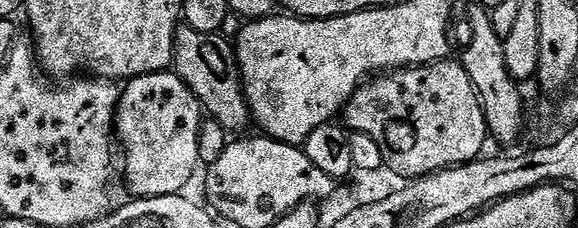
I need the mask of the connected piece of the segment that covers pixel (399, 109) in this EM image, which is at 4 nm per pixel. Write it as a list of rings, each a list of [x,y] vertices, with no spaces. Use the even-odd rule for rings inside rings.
[[[456,60],[430,62],[426,66],[410,66],[403,70],[393,70],[373,77],[371,80],[365,82],[363,86],[357,88],[354,96],[348,101],[347,106],[344,107],[342,118],[345,118],[343,121],[346,123],[349,131],[365,134],[366,136],[374,136],[374,141],[378,144],[378,148],[382,148],[385,167],[387,167],[389,171],[392,169],[394,173],[401,174],[404,180],[424,178],[427,174],[433,174],[439,170],[446,170],[450,166],[460,166],[463,162],[475,162],[477,158],[485,153],[484,141],[489,141],[490,138],[488,121],[484,115],[484,106],[480,102],[480,97],[476,95],[476,89],[470,80],[470,76],[466,72],[466,68],[461,66],[459,61]]]

